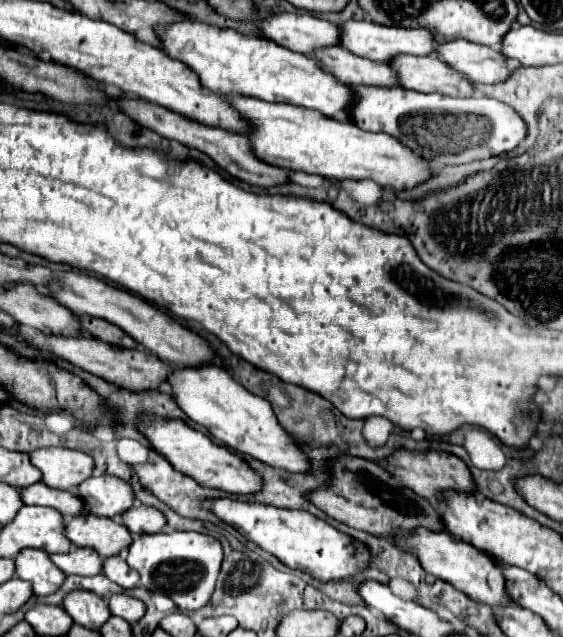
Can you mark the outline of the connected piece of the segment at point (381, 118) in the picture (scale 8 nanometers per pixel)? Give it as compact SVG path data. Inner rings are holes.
M352 87L354 89L354 105L352 105L352 119L358 127L364 131L374 133L388 133L396 137L400 143L408 145L414 151L420 151L428 161L436 161L440 167L446 165L460 165L460 163L472 163L482 161L494 155L510 153L526 139L528 129L524 119L508 105L488 99L488 97L474 97L474 99L454 99L438 93L418 93L410 89L382 89L382 87Z

